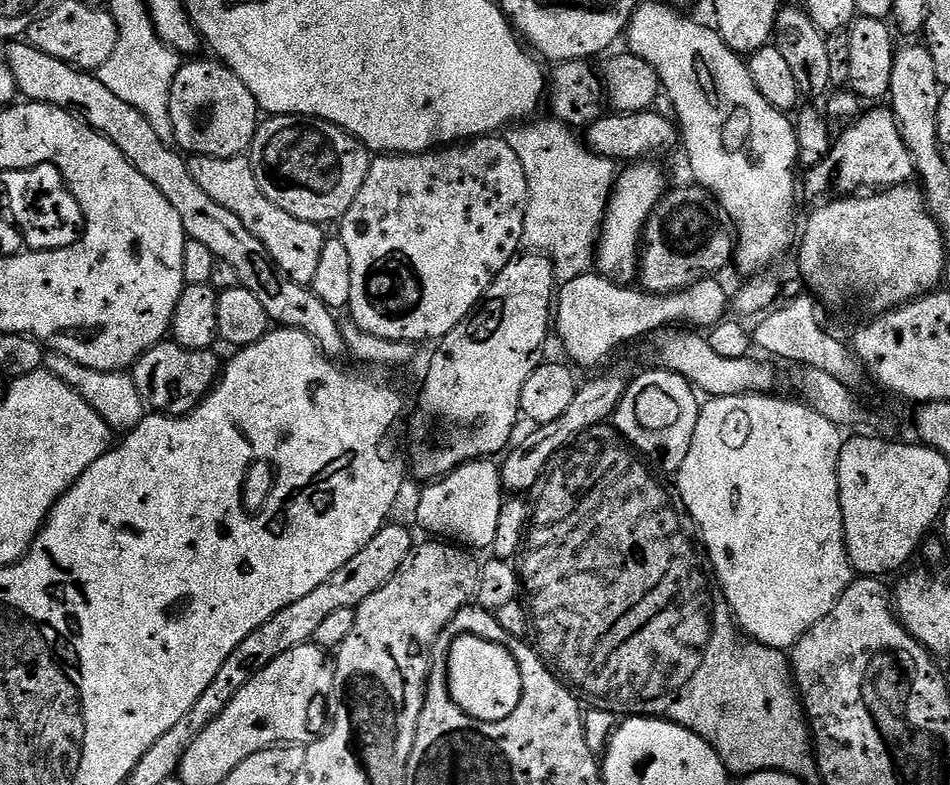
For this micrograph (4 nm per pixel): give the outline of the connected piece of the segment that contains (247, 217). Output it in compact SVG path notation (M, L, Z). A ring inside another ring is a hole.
M247 155L215 160L209 156L194 156L187 161L190 174L218 206L226 206L230 214L238 214L238 222L250 230L262 242L268 259L286 278L294 282L310 286L314 282L314 273L318 270L318 261L322 258L322 246L326 239L325 229L314 222L306 222L302 218L294 218L286 214L258 186L254 178L251 159Z

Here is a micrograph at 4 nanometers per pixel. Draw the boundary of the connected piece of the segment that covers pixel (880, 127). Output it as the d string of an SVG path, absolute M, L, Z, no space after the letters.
M876 106L870 112L865 111L858 116L832 143L832 150L819 163L816 169L807 173L806 192L818 198L840 198L855 195L861 190L883 190L898 188L913 179L914 169L912 157L904 149L900 131L896 125L896 117L887 107Z

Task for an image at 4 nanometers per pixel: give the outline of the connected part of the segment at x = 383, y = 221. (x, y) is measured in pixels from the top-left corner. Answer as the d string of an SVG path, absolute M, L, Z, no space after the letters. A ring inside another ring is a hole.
M496 134L477 136L475 140L444 146L436 151L377 155L366 174L362 190L358 190L358 198L354 198L350 210L346 210L344 217L338 221L338 238L342 246L350 250L350 302L347 311L352 312L351 323L357 324L380 340L443 340L446 334L450 334L450 330L454 330L454 326L458 326L472 314L473 308L483 300L486 290L496 281L498 274L502 274L506 265L521 251L526 204L526 175L518 154L514 154L506 140Z

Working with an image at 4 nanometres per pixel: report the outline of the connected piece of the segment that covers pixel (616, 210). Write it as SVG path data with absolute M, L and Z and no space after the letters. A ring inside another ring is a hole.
M636 162L619 173L615 191L608 200L608 211L604 216L595 263L599 271L609 280L632 282L638 276L638 257L644 235L644 223L658 206L666 191L664 176L652 162Z

